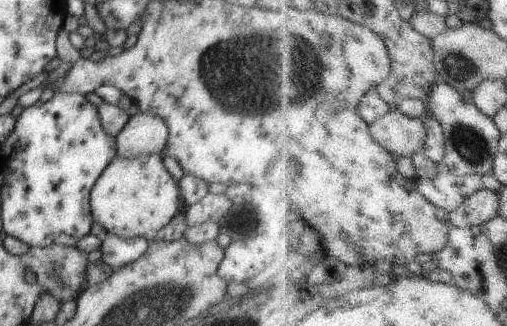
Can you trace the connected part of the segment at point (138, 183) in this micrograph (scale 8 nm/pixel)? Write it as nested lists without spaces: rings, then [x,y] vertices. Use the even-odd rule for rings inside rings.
[[[146,154],[136,158],[116,155],[92,187],[91,214],[107,233],[125,239],[144,237],[152,240],[178,213],[178,196],[179,186],[164,166],[162,155]]]

